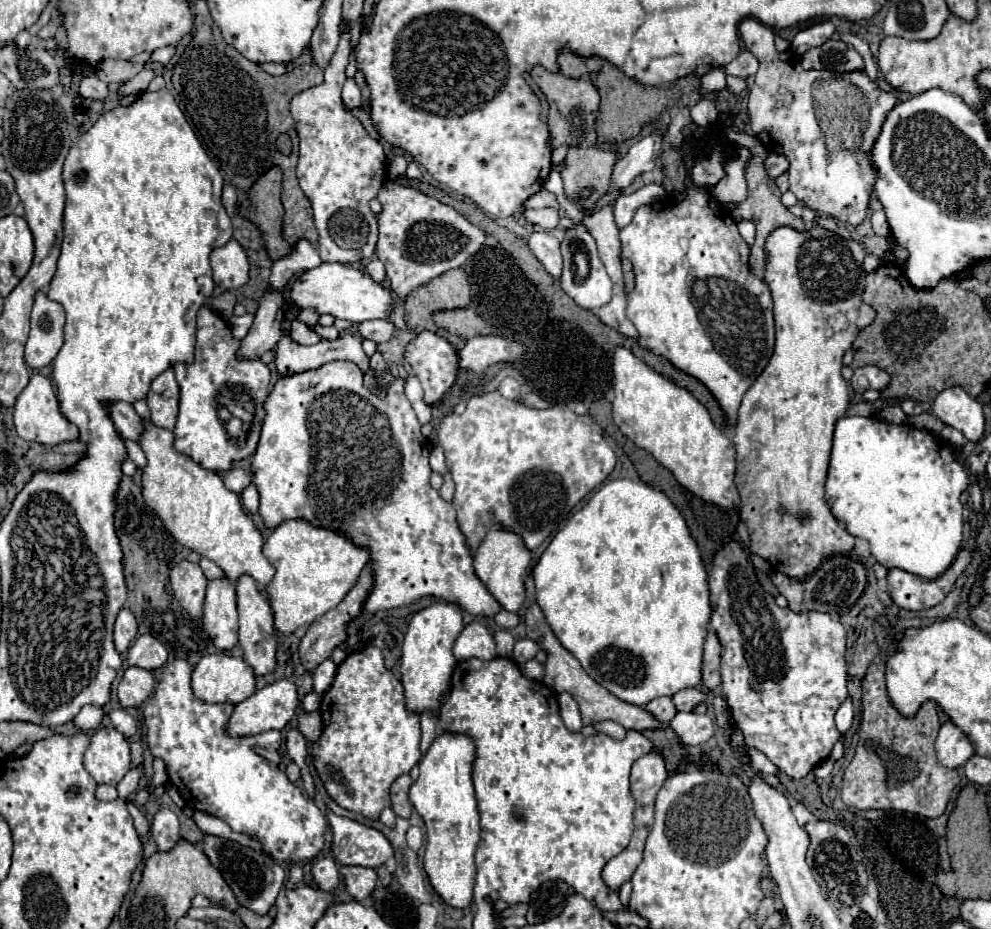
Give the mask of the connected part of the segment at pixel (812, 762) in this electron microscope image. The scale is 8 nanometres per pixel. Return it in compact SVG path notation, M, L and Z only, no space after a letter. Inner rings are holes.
M729 542L725 544L713 558L713 568L709 574L709 588L711 588L711 604L715 606L713 614L711 614L711 626L717 632L717 638L723 646L721 650L721 692L725 694L725 700L731 708L733 718L737 720L739 730L745 736L747 746L757 748L759 752L763 752L773 764L779 766L779 770L783 770L787 776L791 778L803 778L809 770L813 770L819 762L823 762L825 758L829 758L833 744L841 738L841 732L835 728L833 716L837 712L837 708L843 704L843 700L847 698L847 664L845 664L845 628L839 620L835 620L831 614L823 614L823 612L791 612L791 610L781 610L775 604L775 598L771 594L765 594L765 590L761 588L761 584L757 582L755 576L755 568L749 562L747 552L741 548L739 542Z

